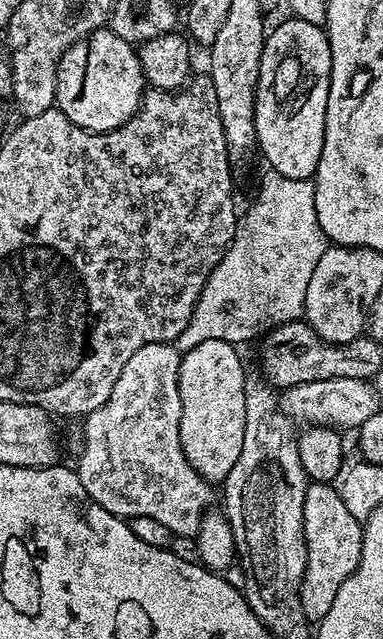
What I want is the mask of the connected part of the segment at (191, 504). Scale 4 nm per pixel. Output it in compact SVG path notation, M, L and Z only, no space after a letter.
M173 342L168 343L149 343L144 345L144 349L136 349L136 353L132 353L132 358L128 361L128 365L124 365L124 369L120 369L120 377L116 381L116 385L112 389L112 393L108 397L108 401L104 401L104 405L100 405L100 409L96 409L93 413L85 416L82 427L82 452L78 455L78 464L76 470L80 481L84 485L84 489L88 493L88 497L92 501L96 501L96 505L100 505L104 509L108 509L108 513L118 515L127 521L136 517L153 517L155 521L160 521L160 525L168 525L171 536L197 536L198 526L202 523L202 517L206 514L210 503L211 484L206 482L206 478L196 469L192 469L192 465L188 461L188 457L184 457L184 449L180 445L180 365L182 364L182 355L177 346Z

